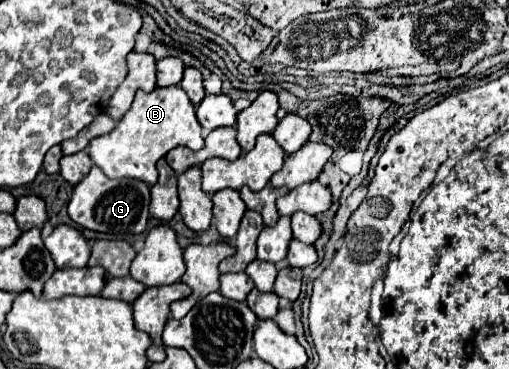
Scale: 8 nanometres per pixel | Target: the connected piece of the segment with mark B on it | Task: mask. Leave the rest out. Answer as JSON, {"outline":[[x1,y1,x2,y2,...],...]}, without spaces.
{"outline":[[156,87,152,93,138,91,132,107,118,121,116,129,104,137,96,137,88,145,88,155,110,179,130,177,154,185,158,181,158,159,180,145,192,151,204,147,202,127,194,115,194,105,180,87]]}

